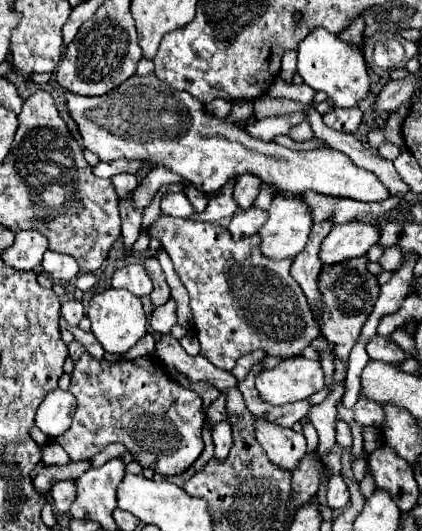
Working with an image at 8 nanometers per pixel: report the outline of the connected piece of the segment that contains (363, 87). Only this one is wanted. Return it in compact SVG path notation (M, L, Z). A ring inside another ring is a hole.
M315 28L307 34L307 38L299 42L297 52L299 52L297 72L301 74L305 84L309 84L313 90L325 92L335 106L351 108L357 106L361 98L365 98L369 90L369 74L359 46L339 40L337 34L331 34L325 28Z

